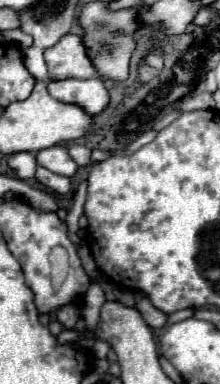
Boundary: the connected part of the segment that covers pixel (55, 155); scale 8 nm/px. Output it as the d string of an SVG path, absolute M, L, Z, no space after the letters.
M62 144L40 150L36 154L36 160L38 160L40 166L44 166L44 168L60 174L60 176L68 176L68 178L72 178L76 174L76 170L78 170L76 162L68 154L68 148L62 146Z

